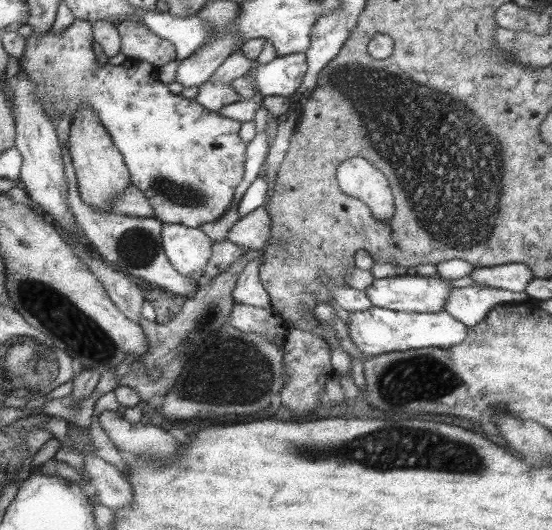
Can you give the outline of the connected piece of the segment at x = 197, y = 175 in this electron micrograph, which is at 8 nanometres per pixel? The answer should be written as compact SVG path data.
M75 18L72 25L64 31L64 35L56 35L54 31L48 31L44 37L27 37L27 47L24 51L24 57L19 62L20 70L18 74L24 73L24 76L28 76L32 82L34 82L34 88L36 88L36 96L40 97L42 102L42 110L44 114L48 115L48 118L52 119L52 124L57 125L66 110L71 111L72 121L76 117L76 112L80 108L92 108L98 118L104 123L104 127L112 136L115 142L115 146L123 154L124 163L131 172L132 185L140 188L140 191L144 192L144 195L150 199L150 203L153 209L153 215L163 223L184 224L184 227L202 228L204 223L210 223L210 221L216 221L220 219L226 213L226 209L230 207L232 203L232 197L235 195L236 187L243 181L244 174L246 173L246 159L247 159L247 143L244 143L240 139L239 131L242 126L239 120L228 119L228 116L221 116L220 114L208 111L202 104L198 103L195 99L184 98L180 94L173 93L171 88L164 84L158 78L158 68L152 63L139 60L138 58L127 58L121 65L104 65L98 66L96 64L95 57L95 45L94 45L94 28L90 25L88 20L81 20Z

